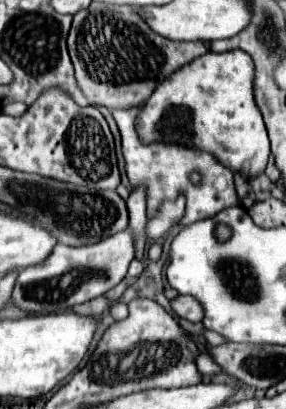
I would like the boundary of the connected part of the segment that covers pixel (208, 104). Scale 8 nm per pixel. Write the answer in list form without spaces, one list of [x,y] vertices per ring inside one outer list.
[[[230,50],[230,52],[206,52],[202,58],[196,58],[182,70],[176,70],[154,90],[154,94],[140,106],[136,118],[136,130],[142,142],[170,142],[178,146],[188,146],[200,152],[212,154],[222,166],[230,168],[232,172],[240,172],[246,178],[254,178],[264,174],[268,156],[270,156],[270,140],[266,134],[266,126],[262,114],[254,102],[252,92],[254,80],[254,62],[244,50]]]

